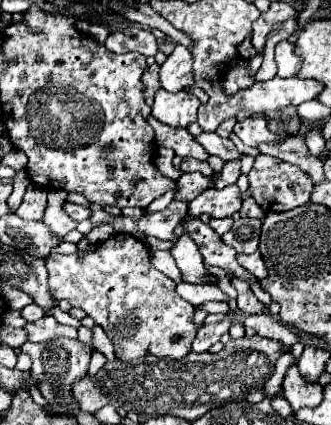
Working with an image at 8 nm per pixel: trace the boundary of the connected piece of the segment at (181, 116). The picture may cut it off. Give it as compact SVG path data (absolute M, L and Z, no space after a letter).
M159 88L155 92L155 102L153 102L153 116L169 126L181 126L187 128L191 122L197 120L197 108L199 108L199 98L191 92L175 92L169 94L167 90Z

